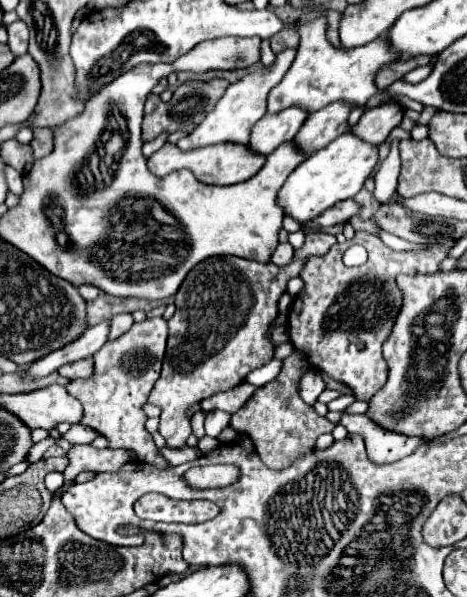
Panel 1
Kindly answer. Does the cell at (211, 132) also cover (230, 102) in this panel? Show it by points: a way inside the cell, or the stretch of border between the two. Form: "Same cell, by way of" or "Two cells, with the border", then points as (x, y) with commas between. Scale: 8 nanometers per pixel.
Same cell, by way of (225, 119)

